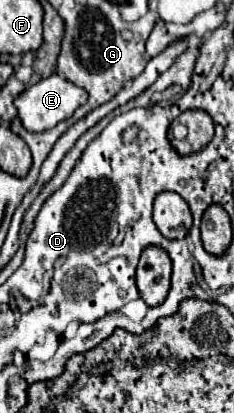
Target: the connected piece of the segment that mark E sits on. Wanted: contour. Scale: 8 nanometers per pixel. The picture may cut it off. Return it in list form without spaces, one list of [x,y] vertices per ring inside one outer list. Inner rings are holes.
[[[58,73],[40,79],[36,85],[32,85],[30,89],[26,89],[20,97],[16,97],[16,109],[18,109],[18,117],[22,121],[22,125],[26,127],[26,131],[30,133],[44,133],[52,127],[56,127],[60,121],[72,117],[72,113],[84,105],[88,99],[88,93],[80,87],[76,87],[74,83],[66,81],[64,77],[60,77]]]

